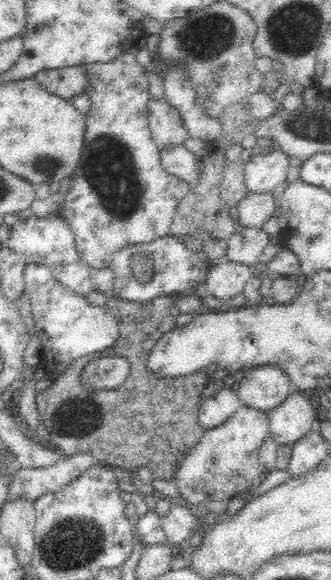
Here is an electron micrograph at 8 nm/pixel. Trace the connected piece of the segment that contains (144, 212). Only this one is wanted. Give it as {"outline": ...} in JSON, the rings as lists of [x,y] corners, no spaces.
{"outline":[[[145,32],[130,50],[124,51],[116,58],[108,62],[88,62],[82,65],[86,75],[84,91],[91,98],[91,107],[86,114],[84,146],[76,172],[59,182],[58,195],[64,196],[64,202],[54,214],[69,226],[75,250],[82,261],[92,269],[108,267],[112,255],[126,246],[152,243],[168,235],[179,204],[191,195],[186,181],[168,173],[160,165],[159,148],[152,140],[144,113],[144,104],[150,96],[150,91],[147,73],[136,61],[136,54],[142,48],[150,48],[152,43],[153,37]]]}

